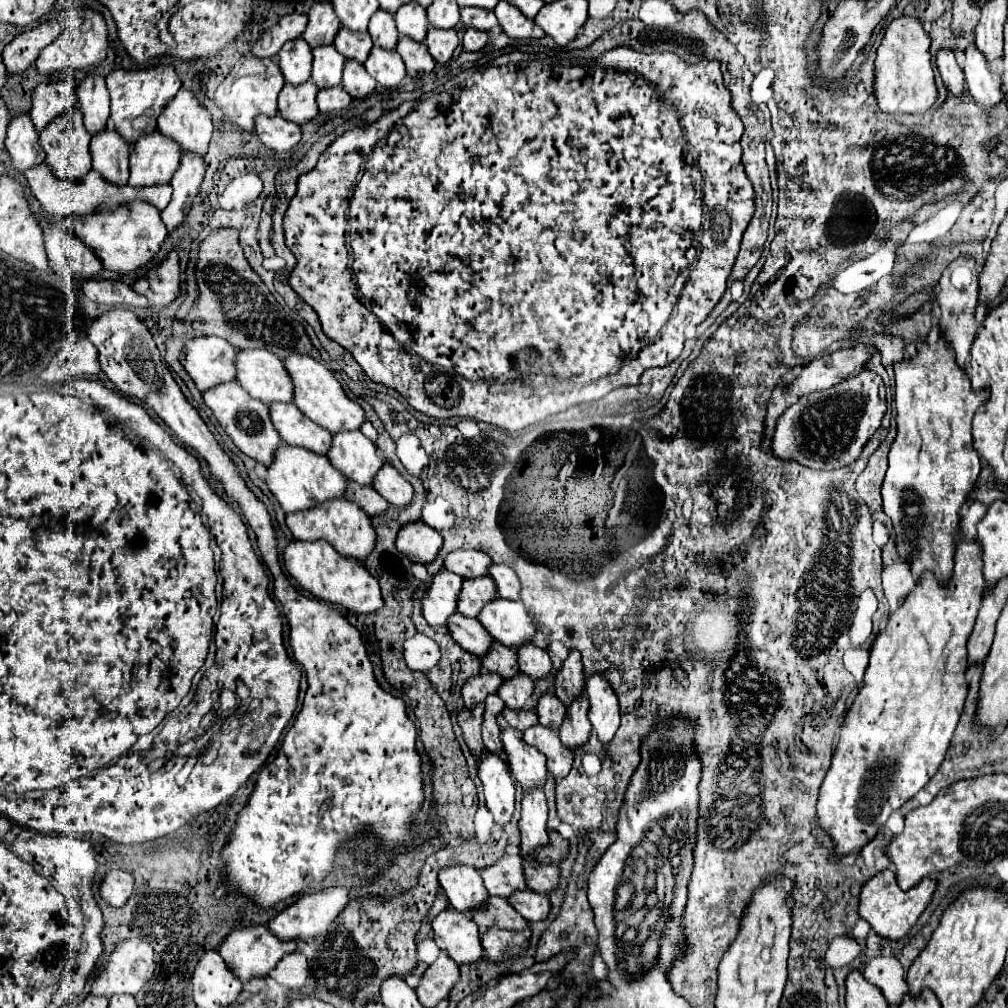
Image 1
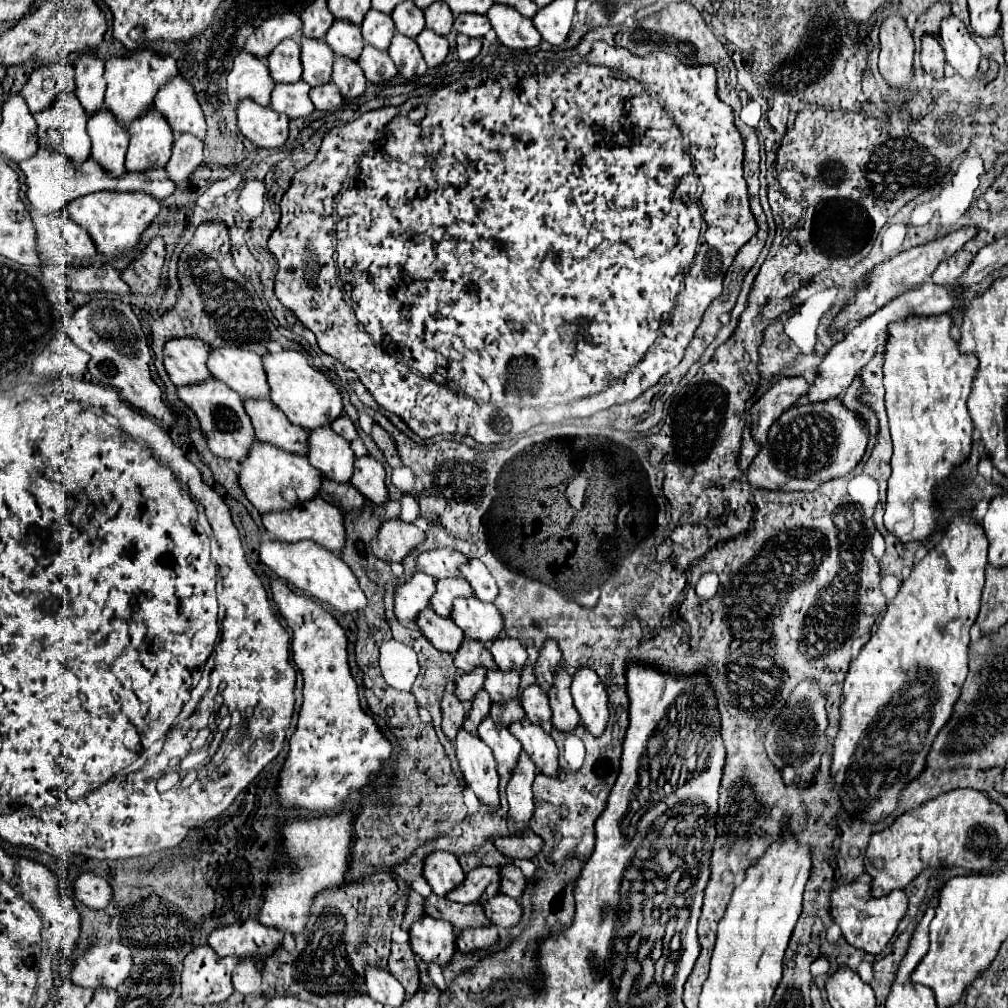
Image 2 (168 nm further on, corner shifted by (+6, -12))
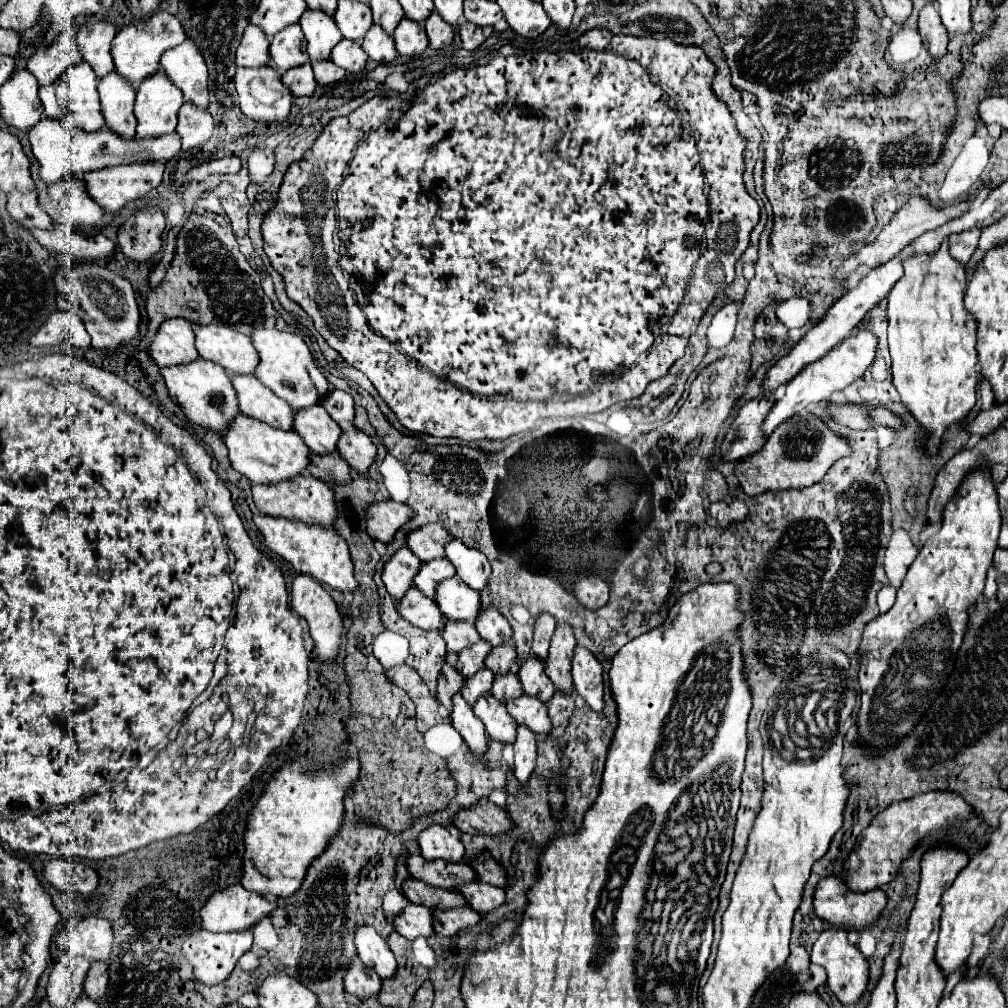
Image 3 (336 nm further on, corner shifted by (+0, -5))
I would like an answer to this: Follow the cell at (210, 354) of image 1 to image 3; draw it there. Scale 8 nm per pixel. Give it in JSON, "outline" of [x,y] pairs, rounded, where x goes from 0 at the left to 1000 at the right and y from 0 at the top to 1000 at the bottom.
{"outline":[[[180,315],[164,317],[156,327],[154,337],[148,341],[148,351],[160,365],[197,357],[191,321]]]}

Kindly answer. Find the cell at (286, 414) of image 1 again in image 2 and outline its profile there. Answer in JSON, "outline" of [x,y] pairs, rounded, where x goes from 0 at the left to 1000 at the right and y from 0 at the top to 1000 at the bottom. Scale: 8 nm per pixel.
{"outline":[[[243,396],[241,404],[257,438],[287,449],[305,451],[305,428],[291,422],[267,396]]]}

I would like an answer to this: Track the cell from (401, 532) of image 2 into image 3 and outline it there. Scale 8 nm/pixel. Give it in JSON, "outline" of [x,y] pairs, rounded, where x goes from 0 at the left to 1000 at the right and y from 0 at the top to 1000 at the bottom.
{"outline":[[[392,496],[374,498],[364,506],[364,528],[370,536],[386,540],[408,514],[410,508],[404,500],[396,500]]]}

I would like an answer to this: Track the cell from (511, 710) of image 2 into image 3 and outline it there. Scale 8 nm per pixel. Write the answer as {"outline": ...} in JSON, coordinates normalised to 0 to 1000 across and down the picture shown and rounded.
{"outline":[[[505,669],[505,671],[491,671],[487,688],[491,694],[495,694],[497,698],[503,698],[507,692],[515,692],[519,688],[517,677],[513,669]]]}

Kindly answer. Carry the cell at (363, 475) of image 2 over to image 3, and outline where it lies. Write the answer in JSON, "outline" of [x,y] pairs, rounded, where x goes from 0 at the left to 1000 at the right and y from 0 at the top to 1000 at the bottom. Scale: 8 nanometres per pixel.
{"outline":[[[342,427],[338,431],[334,446],[356,470],[366,470],[366,464],[374,452],[374,442],[358,427]]]}

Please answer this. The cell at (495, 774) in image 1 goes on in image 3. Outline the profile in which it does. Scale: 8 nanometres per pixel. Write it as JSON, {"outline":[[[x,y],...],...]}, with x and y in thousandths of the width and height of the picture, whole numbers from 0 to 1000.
{"outline":[[[457,688],[449,690],[447,716],[449,716],[449,722],[459,730],[461,738],[465,740],[465,744],[473,752],[479,752],[483,748],[483,744],[485,744],[485,732],[481,728],[481,720],[477,718],[477,714],[473,714],[473,710],[461,698],[461,694],[459,694]]]}

